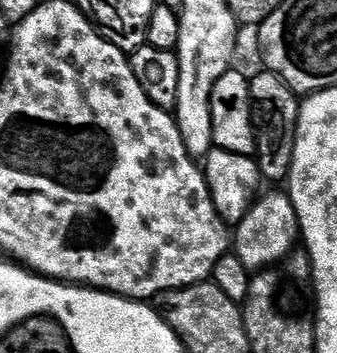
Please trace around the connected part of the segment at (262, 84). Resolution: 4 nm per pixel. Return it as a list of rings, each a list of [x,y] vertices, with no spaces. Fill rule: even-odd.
[[[264,70],[260,73],[256,74],[256,76],[249,79],[249,81],[250,81],[250,95],[254,99],[255,104],[260,105],[260,126],[257,128],[258,149],[256,152],[256,160],[258,162],[258,167],[261,171],[261,178],[266,181],[268,181],[268,179],[271,179],[271,181],[274,182],[271,184],[278,185],[278,182],[280,182],[281,179],[283,182],[283,181],[289,180],[289,178],[290,178],[290,170],[292,169],[292,157],[294,156],[294,146],[296,145],[296,129],[300,125],[300,111],[299,111],[299,115],[298,115],[299,96],[297,94],[295,94],[295,92],[291,91],[290,88],[286,86],[286,83],[284,82],[284,80],[282,80],[282,78],[280,76],[278,76],[278,74],[276,74],[276,72],[274,72],[274,71]]]

